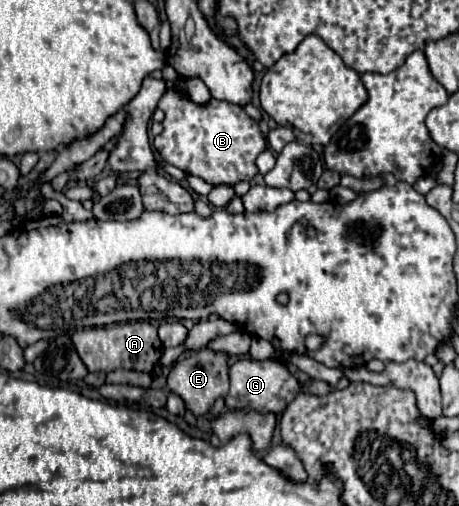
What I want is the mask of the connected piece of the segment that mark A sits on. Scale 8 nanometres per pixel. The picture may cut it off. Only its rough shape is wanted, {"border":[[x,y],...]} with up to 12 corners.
{"border":[[143,321],[79,329],[89,371],[151,373],[163,351]]}

